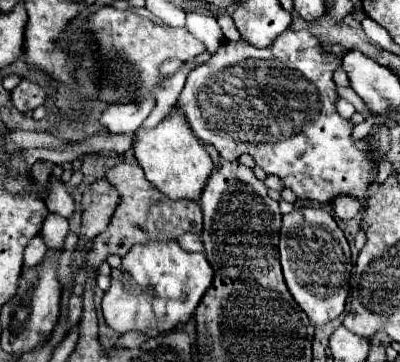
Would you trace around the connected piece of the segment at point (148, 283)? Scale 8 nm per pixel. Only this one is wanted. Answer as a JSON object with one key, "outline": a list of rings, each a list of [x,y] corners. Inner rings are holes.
{"outline":[[[175,238],[137,244],[123,256],[121,266],[113,270],[111,288],[103,296],[105,322],[119,334],[141,330],[149,336],[157,336],[159,332],[173,330],[193,316],[203,294],[211,286],[213,276],[215,272],[205,254],[183,250]]]}

